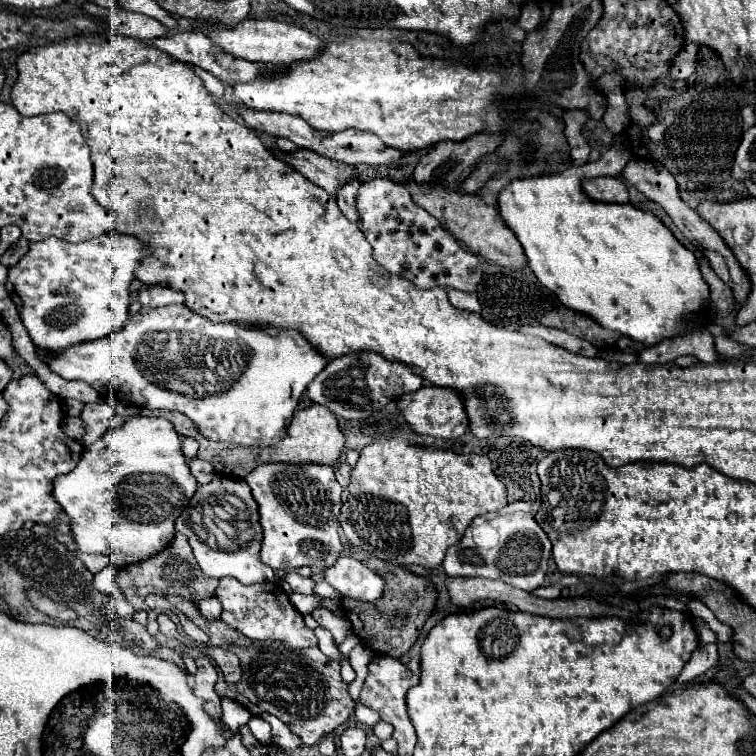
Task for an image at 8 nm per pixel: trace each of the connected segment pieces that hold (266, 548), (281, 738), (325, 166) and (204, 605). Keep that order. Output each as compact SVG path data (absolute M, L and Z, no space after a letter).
M262 464L256 466L244 478L252 490L254 500L258 502L260 524L264 530L260 560L274 570L294 570L298 566L310 566L324 570L332 566L342 552L342 536L338 528L340 514L340 484L334 478L332 466L286 466L286 464Z
M262 714L262 718L266 722L270 722L272 726L272 738L274 738L274 744L278 744L280 748L286 748L286 750L298 750L300 748L300 738L290 730L290 726L286 726L286 722L282 722L278 716L274 714Z
M294 150L294 152L276 152L278 160L292 166L296 172L306 176L310 182L326 188L330 194L336 196L336 190L342 182L356 174L354 166L346 166L342 162L334 162L326 156L316 154L312 150Z
M212 596L212 598L206 598L206 600L198 602L198 610L200 610L200 614L202 614L204 618L208 618L208 620L218 620L218 618L220 618L220 612L222 612L222 606L220 606L218 598Z

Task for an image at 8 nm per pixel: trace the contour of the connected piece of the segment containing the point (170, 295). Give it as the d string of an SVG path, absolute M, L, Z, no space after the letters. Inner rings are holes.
M148 286L138 290L138 300L142 306L148 308L158 308L158 306L168 306L168 304L182 304L184 298L176 290L162 288L162 286Z

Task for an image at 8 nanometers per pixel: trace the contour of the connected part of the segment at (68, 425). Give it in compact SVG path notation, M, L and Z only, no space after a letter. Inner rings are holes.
M66 416L62 426L64 426L66 434L68 434L70 438L74 438L74 440L82 438L82 436L84 436L84 432L86 432L86 428L84 428L84 420L82 420L80 416L76 416L76 418L70 418L70 416Z

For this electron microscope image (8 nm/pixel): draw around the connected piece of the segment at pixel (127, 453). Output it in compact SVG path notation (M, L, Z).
M134 416L84 448L78 466L54 480L54 498L72 518L76 548L104 554L122 568L152 558L172 542L174 520L188 506L196 486L174 426L166 418Z

